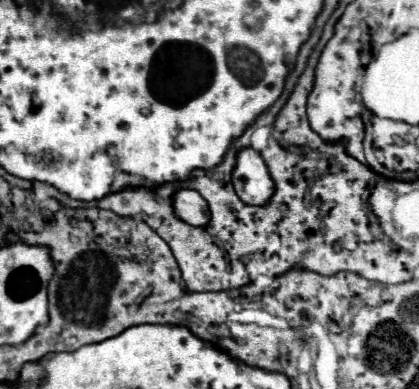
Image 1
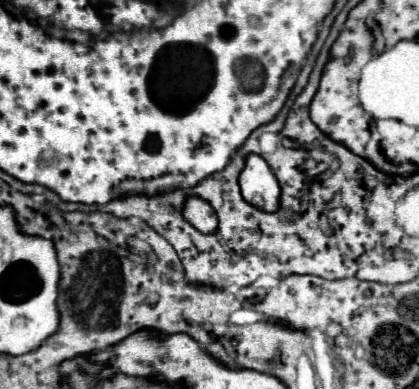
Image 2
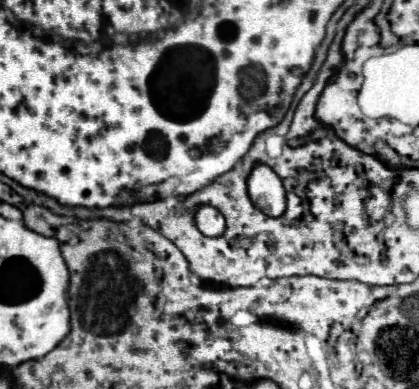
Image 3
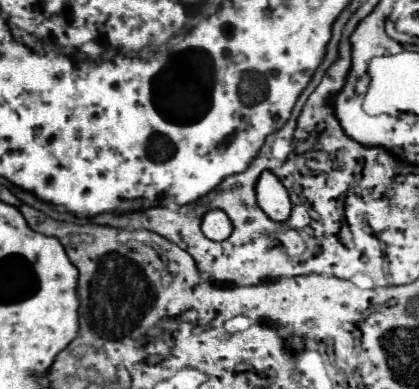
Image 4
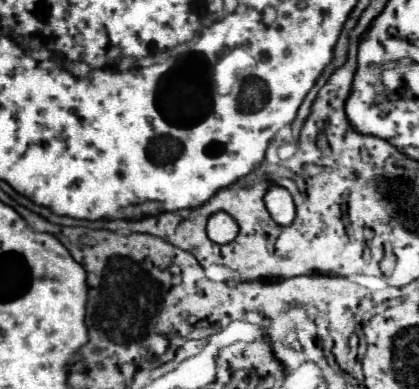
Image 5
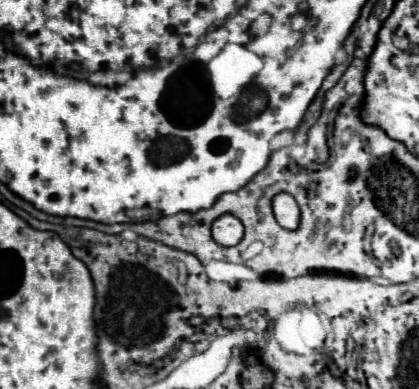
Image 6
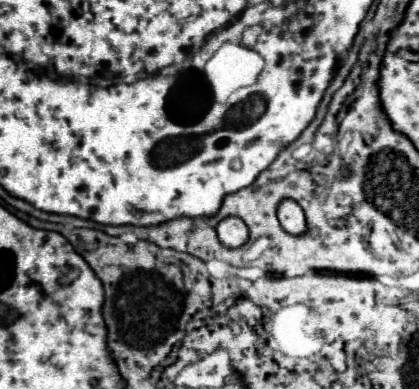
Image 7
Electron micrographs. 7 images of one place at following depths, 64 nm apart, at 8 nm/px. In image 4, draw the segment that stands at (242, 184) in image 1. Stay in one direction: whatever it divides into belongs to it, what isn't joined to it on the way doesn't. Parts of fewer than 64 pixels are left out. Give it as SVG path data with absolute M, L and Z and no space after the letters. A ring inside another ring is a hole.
M262 172L258 186L256 186L256 192L258 192L260 208L274 222L288 220L288 216L292 212L292 202L290 202L288 190L282 186L282 182L272 172Z

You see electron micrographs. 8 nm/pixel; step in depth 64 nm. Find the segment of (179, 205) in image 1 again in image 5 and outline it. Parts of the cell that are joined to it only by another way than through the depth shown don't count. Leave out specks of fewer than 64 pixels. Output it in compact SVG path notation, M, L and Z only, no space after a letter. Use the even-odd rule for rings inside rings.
M218 212L208 220L208 238L216 244L230 244L238 236L238 230L236 220L226 212Z

